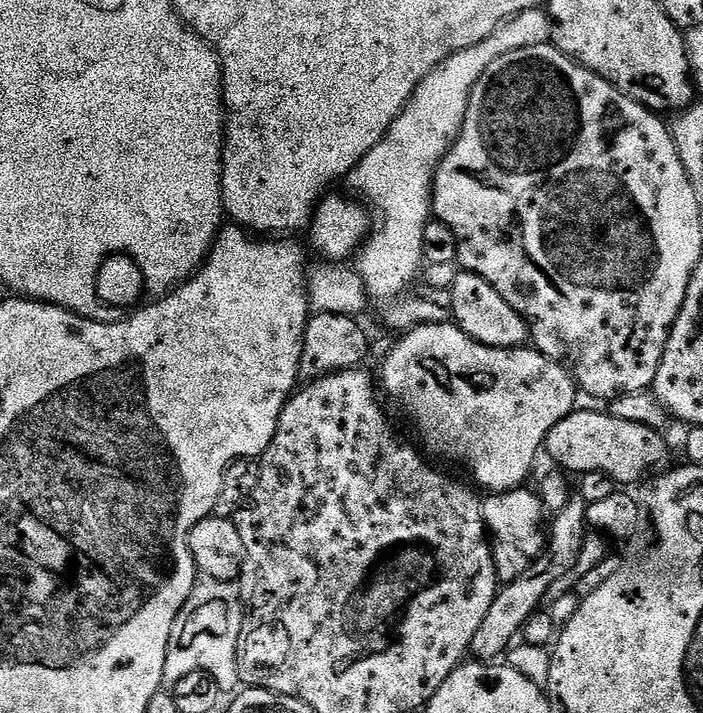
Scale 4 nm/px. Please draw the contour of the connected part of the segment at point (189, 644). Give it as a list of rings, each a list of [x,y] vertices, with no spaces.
[[[224,586],[217,596],[208,596],[205,600],[193,599],[185,604],[183,615],[174,622],[170,630],[170,642],[166,650],[164,667],[165,689],[172,689],[186,674],[205,672],[221,690],[237,687],[238,666],[236,651],[242,623],[242,604],[236,601],[231,587]]]

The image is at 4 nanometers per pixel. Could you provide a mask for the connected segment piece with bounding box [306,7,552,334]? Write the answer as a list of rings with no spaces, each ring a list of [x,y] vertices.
[[[543,7],[531,8],[525,12],[519,12],[516,16],[510,16],[503,24],[494,30],[488,38],[482,38],[478,46],[470,46],[461,52],[453,52],[450,58],[442,61],[436,69],[414,90],[414,94],[408,99],[408,104],[402,110],[402,114],[386,130],[382,142],[358,162],[358,166],[346,178],[355,195],[374,213],[374,227],[370,235],[364,241],[355,257],[354,263],[360,271],[360,275],[340,264],[325,263],[309,271],[308,281],[308,304],[309,311],[313,315],[322,313],[342,315],[344,317],[358,318],[368,306],[368,292],[372,295],[374,303],[380,307],[384,315],[384,324],[396,334],[404,334],[409,330],[422,324],[442,324],[451,319],[451,311],[435,304],[432,300],[419,300],[416,296],[404,292],[411,286],[422,272],[422,265],[425,263],[423,248],[423,232],[426,230],[429,221],[433,219],[432,210],[432,181],[436,174],[436,168],[440,165],[444,155],[458,138],[462,126],[466,122],[466,110],[470,106],[470,94],[482,78],[486,66],[494,62],[494,58],[502,58],[502,54],[510,54],[510,50],[522,50],[526,46],[542,46],[549,43],[552,34],[552,25],[548,22],[547,11]]]

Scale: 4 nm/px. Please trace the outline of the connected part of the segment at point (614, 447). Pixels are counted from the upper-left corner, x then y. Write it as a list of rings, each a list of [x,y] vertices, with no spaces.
[[[573,410],[569,416],[562,418],[558,426],[550,430],[546,441],[546,456],[553,460],[565,473],[601,472],[610,474],[617,485],[636,484],[651,468],[659,469],[668,456],[663,435],[653,428],[638,422],[616,418],[608,410],[602,412],[580,412]]]

